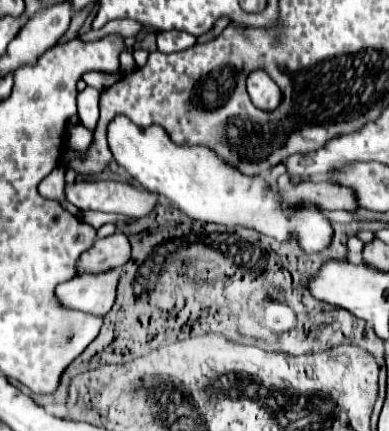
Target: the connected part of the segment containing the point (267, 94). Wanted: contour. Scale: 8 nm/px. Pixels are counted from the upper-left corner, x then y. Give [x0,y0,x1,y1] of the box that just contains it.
[247,71,281,111]

